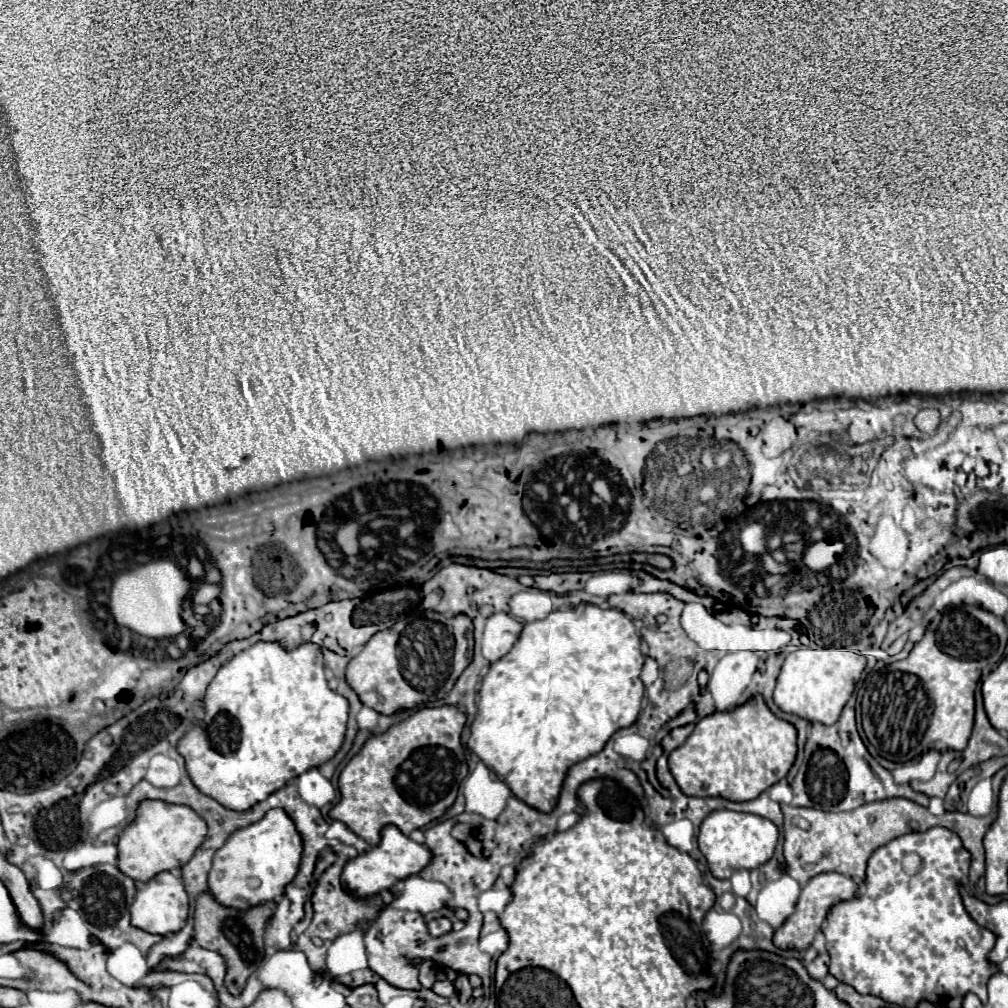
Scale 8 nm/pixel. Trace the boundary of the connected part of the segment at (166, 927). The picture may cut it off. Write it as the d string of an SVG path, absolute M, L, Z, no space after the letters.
M168 871L158 873L148 883L138 885L136 899L130 907L130 913L132 913L132 925L152 935L164 937L168 933L180 931L188 919L188 893L184 891L184 883L180 883L180 879Z

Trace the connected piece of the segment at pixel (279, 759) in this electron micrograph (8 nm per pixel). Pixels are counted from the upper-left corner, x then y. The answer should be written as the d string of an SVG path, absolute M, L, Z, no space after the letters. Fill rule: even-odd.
M278 643L252 645L220 667L202 707L206 717L178 741L178 753L186 759L192 783L204 795L234 811L248 811L304 771L328 763L340 751L346 735L348 701L328 687L322 651L314 643L304 643L294 651L284 651Z

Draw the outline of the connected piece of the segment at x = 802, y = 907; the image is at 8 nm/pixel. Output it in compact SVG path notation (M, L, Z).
M820 873L816 877L812 877L806 887L802 889L800 893L800 899L796 903L796 911L792 917L786 919L786 923L774 933L774 945L782 951L788 951L788 949L796 949L796 951L804 951L812 945L814 941L814 935L822 929L822 923L828 915L828 911L840 903L840 901L848 901L848 899L854 899L858 895L858 885L850 879L850 877L844 877L840 873Z

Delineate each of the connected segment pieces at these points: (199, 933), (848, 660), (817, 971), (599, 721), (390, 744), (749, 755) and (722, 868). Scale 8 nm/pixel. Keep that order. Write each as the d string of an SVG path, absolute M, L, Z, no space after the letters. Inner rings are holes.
M202 893L196 903L196 913L194 913L194 939L200 943L204 949L220 951L226 961L226 977L224 985L230 995L240 995L242 989L246 987L246 981L254 973L254 969L262 963L266 951L264 951L264 927L268 919L272 919L272 911L276 909L276 903L264 903L258 907L252 907L250 911L242 913L236 909L222 907L220 903L214 901L210 893Z
M802 647L786 657L774 689L774 703L784 713L794 713L810 723L818 721L824 725L832 725L840 717L850 695L854 693L856 681L860 679L864 667L866 659L848 649Z
M820 953L820 955L806 967L806 969L808 969L808 975L812 975L812 979L822 981L822 979L828 975L828 963L830 963L828 953Z
M586 605L586 607L578 607L576 611L552 611L544 621L526 623L516 645L512 647L512 651L508 655L504 655L500 661L492 663L488 669L488 675L482 681L478 715L472 723L472 735L468 739L468 747L480 757L480 761L486 767L492 767L492 771L496 771L496 775L500 775L500 779L504 779L504 783L508 783L514 797L518 797L520 801L524 801L526 805L530 805L532 809L536 809L540 813L552 813L558 803L560 787L564 785L564 775L568 773L568 769L592 755L600 753L604 749L604 745L608 743L608 739L618 729L624 729L624 727L630 727L636 723L638 713L642 709L642 697L644 697L644 683L640 681L642 665L644 665L644 653L642 653L640 635L636 633L632 619L618 609L600 609L596 605Z
M456 707L440 709L418 709L414 715L402 723L390 727L382 735L374 735L366 741L362 751L350 759L338 779L340 801L330 809L330 817L342 821L352 833L362 837L370 847L380 843L380 831L386 825L396 825L404 835L410 835L414 829L420 829L438 817L442 817L456 799L460 781L468 775L468 765L464 749L460 743L462 729L466 725L466 715Z
M762 695L730 713L714 713L696 723L694 733L682 747L670 753L670 771L684 791L692 797L722 797L728 801L752 801L762 791L786 777L796 761L796 729L778 719Z
M712 811L700 825L698 847L708 861L708 867L716 879L730 879L730 875L738 869L756 869L768 863L774 855L774 847L778 841L778 829L772 821L750 815L750 813L734 813L734 811Z

